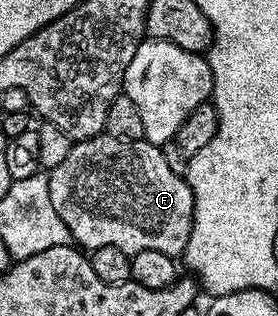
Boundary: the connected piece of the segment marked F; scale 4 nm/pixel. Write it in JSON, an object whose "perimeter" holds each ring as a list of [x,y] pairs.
{"perimeter":[[[105,134],[93,136],[87,140],[71,143],[68,150],[68,158],[64,158],[64,162],[60,162],[60,166],[49,169],[48,177],[50,179],[52,205],[55,206],[60,218],[64,220],[65,226],[70,231],[71,241],[75,245],[81,246],[86,250],[93,250],[100,246],[116,246],[116,250],[124,250],[130,256],[134,256],[137,252],[143,252],[144,250],[160,250],[160,254],[168,254],[175,258],[181,257],[185,253],[188,246],[188,238],[192,234],[194,195],[188,186],[185,176],[176,174],[169,168],[168,162],[164,162],[164,154],[159,145],[150,144],[145,138],[141,140],[121,140],[115,136]]]}

